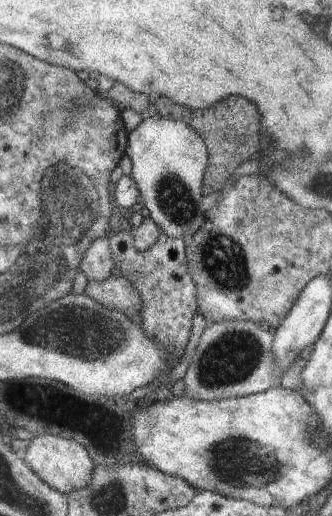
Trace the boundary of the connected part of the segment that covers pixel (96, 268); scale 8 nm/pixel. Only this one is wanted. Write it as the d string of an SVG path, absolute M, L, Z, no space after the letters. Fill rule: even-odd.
M107 237L91 242L80 263L80 268L88 280L97 280L97 282L107 280L116 273Z

